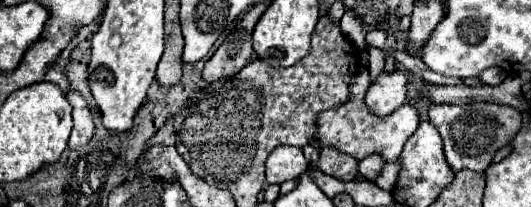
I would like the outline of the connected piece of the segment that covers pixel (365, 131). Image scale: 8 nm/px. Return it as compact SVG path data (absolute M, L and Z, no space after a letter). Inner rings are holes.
M362 67L358 71L358 75L350 81L350 101L346 105L342 105L340 109L332 109L332 111L324 111L318 115L318 129L316 129L316 139L320 145L326 147L336 147L342 153L352 155L354 159L364 159L370 153L382 153L386 161L396 161L402 153L404 143L408 141L408 137L418 129L418 113L412 105L402 105L400 109L396 109L394 115L390 117L376 117L366 107L364 103L365 94L371 84L369 71L366 67Z

